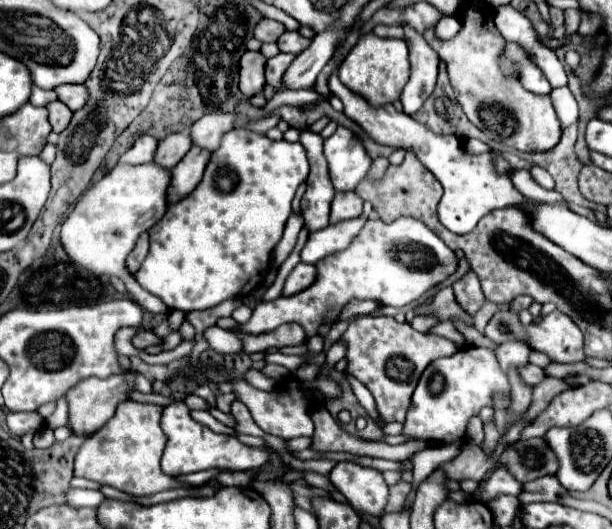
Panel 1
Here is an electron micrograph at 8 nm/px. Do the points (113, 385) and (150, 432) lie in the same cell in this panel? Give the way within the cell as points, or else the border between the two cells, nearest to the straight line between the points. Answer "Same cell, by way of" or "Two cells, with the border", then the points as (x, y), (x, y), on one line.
Two cells, with the border (87, 436), (103, 428), (104, 424), (107, 424), (108, 420), (112, 419), (112, 416), (116, 413), (116, 408), (122, 402), (131, 400)

